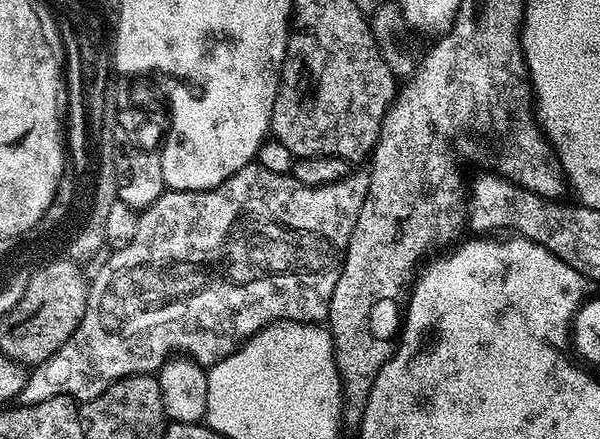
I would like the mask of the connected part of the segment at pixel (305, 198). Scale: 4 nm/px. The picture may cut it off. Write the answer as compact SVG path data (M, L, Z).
M253 162L248 164L242 170L238 170L230 178L226 178L226 182L219 184L217 188L211 188L205 192L193 192L187 198L181 199L184 200L180 204L180 208L176 208L172 212L172 221L168 224L168 204L167 199L161 198L156 201L155 204L150 208L143 209L139 213L139 224L137 226L137 232L134 234L131 246L128 246L119 253L120 256L120 268L116 268L115 259L108 259L104 265L102 265L98 271L95 273L95 278L91 281L90 291L88 293L88 309L84 315L84 321L80 323L79 335L84 336L84 340L88 344L92 344L97 340L100 345L97 348L72 348L73 346L65 346L59 348L52 357L49 358L44 364L35 365L34 370L29 371L28 381L26 386L22 390L19 401L24 404L37 404L38 402L44 402L49 398L54 398L58 396L71 396L74 400L84 403L94 399L98 394L102 394L102 390L106 390L113 381L120 380L125 376L135 376L137 373L155 373L163 364L164 361L169 359L173 354L187 354L192 357L193 360L203 361L204 357L204 336L216 336L216 340L212 340L208 344L208 348L212 352L220 351L220 354L229 353L236 351L244 341L250 339L256 332L261 332L263 328L268 324L274 324L281 320L299 320L301 324L315 324L317 322L324 322L328 319L328 307L330 306L330 298L334 294L334 286L338 286L338 278L342 274L342 266L344 265L344 255L346 250L350 246L350 234L354 234L354 222L358 222L358 214L362 210L362 202L366 202L368 197L368 187L370 186L370 178L368 177L368 172L362 170L362 172L356 172L356 170L349 171L347 176L341 177L340 180L330 182L329 184L322 184L320 186L306 186L302 182L298 182L292 177L291 174L284 175L282 173L275 173L273 170L264 169L260 163Z

